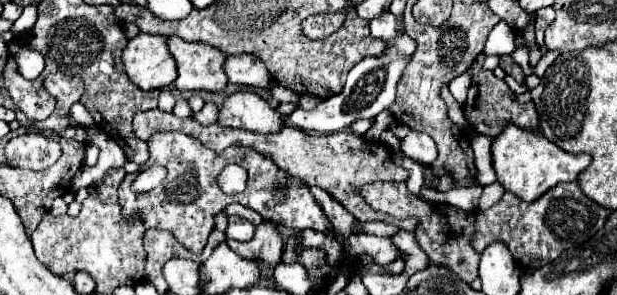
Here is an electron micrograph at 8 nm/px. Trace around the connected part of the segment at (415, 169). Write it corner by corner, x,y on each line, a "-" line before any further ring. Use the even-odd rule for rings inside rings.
401,153
395,155
395,165
403,165
407,171
409,171
409,177
405,181
407,189
413,193
413,195
419,195
419,189
423,187
425,183
425,177
423,177
423,165
409,159
409,157
403,157

